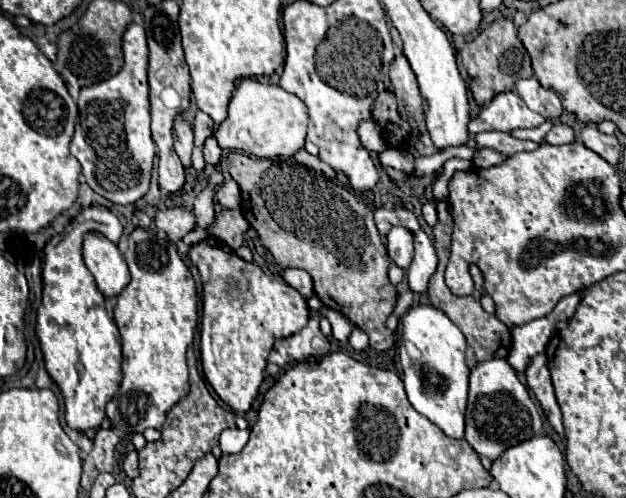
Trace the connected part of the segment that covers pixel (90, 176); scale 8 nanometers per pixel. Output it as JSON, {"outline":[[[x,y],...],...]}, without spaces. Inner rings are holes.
{"outline":[[[130,24],[124,32],[124,66],[122,70],[94,86],[86,86],[80,90],[78,98],[78,110],[80,110],[80,128],[76,128],[76,134],[70,142],[72,156],[80,162],[82,174],[88,182],[88,186],[108,198],[114,204],[134,204],[148,192],[152,164],[156,156],[156,146],[152,144],[150,136],[150,102],[149,85],[146,72],[148,72],[148,46],[146,46],[146,34],[144,28],[138,24]]]}

